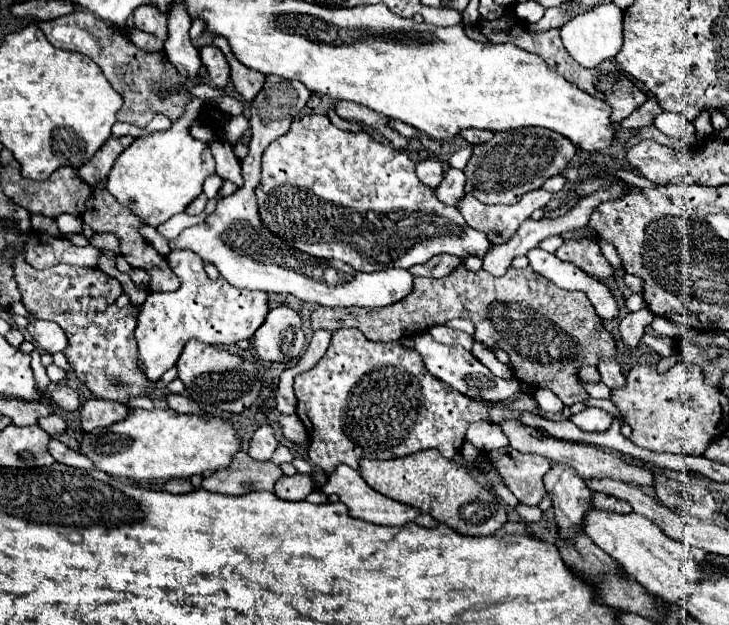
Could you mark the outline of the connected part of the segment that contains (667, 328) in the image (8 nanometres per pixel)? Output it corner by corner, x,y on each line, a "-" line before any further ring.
656,316
652,322
652,330
656,336
668,336
668,338
676,338
678,336
678,328
674,322
670,322
668,318

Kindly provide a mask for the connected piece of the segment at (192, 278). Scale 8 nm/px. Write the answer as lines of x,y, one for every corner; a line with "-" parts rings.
174,250
168,256
168,264
178,276
180,288
166,294
148,294
134,330
140,354
138,364
150,382
158,382
160,376
176,364
184,344
190,338
198,338
218,348
236,344
240,340
250,340
254,330
264,322
268,308
268,296
264,292
226,286
226,282
220,278
212,282
204,272
202,262
198,262
198,258
186,250

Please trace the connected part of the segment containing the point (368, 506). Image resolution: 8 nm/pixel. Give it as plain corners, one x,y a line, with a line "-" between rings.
340,464
332,474
328,474
326,484
322,486
322,492
324,492
324,494
338,494
340,502
344,502
344,504
348,506
348,514
350,514
350,516
372,522
372,524
402,526
408,522
413,522
414,518
418,516
418,510
414,510
412,506
406,506
406,504
396,502
396,500
390,500
390,498
378,494
376,490
372,490
372,488
360,478
360,472
352,470
352,468
346,466
346,464

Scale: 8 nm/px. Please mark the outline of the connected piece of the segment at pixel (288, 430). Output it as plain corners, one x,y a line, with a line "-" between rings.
272,410
268,414
268,422
278,422
282,426
282,434
284,438
288,438
292,444
296,446
304,446
304,442
308,442
308,434
306,434
306,428
302,426
300,418
296,414
280,414
278,410

